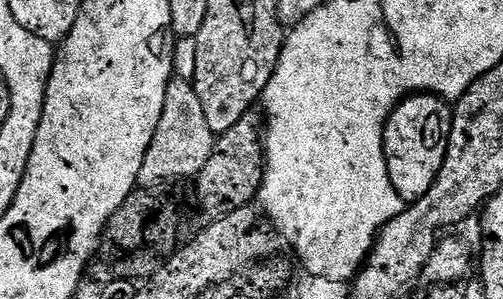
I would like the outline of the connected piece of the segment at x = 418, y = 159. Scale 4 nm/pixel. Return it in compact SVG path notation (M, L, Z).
M416 94L399 103L387 119L383 135L385 162L393 190L397 190L404 205L410 206L425 198L425 194L429 194L429 186L437 182L437 174L445 162L449 146L452 111L452 105L439 96Z

